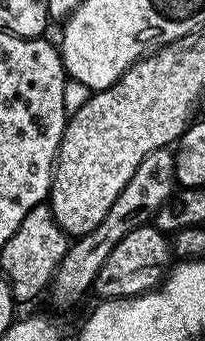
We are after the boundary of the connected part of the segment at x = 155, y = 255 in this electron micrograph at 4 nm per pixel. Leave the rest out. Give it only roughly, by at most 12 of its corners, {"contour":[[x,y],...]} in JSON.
{"contour":[[156,225],[123,235],[92,292],[142,297],[165,280],[171,241]]}

